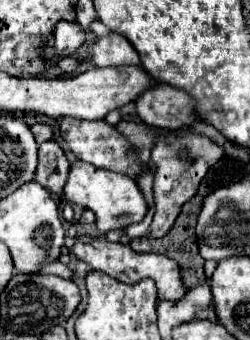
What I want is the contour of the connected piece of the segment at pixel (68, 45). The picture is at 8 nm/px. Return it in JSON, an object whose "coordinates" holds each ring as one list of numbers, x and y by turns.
{"coordinates":[[61,21,53,31,53,39,53,53,59,57,69,57,81,47,81,43,85,41,85,33,77,23]]}

